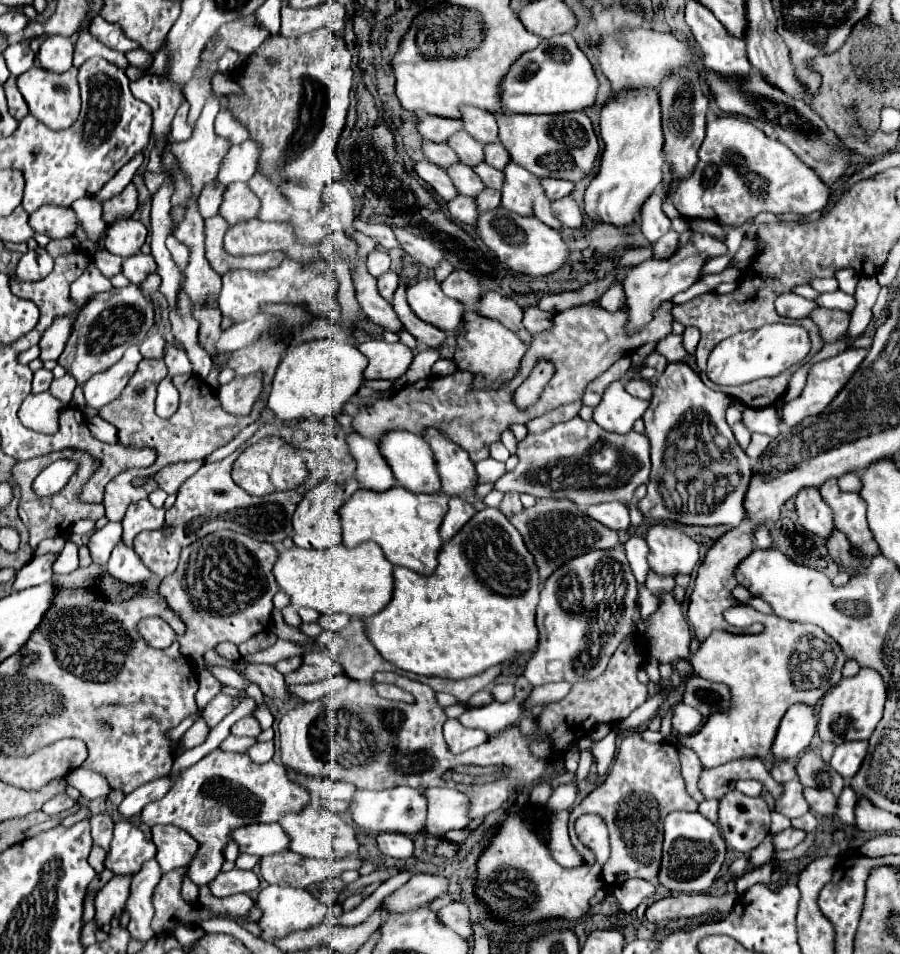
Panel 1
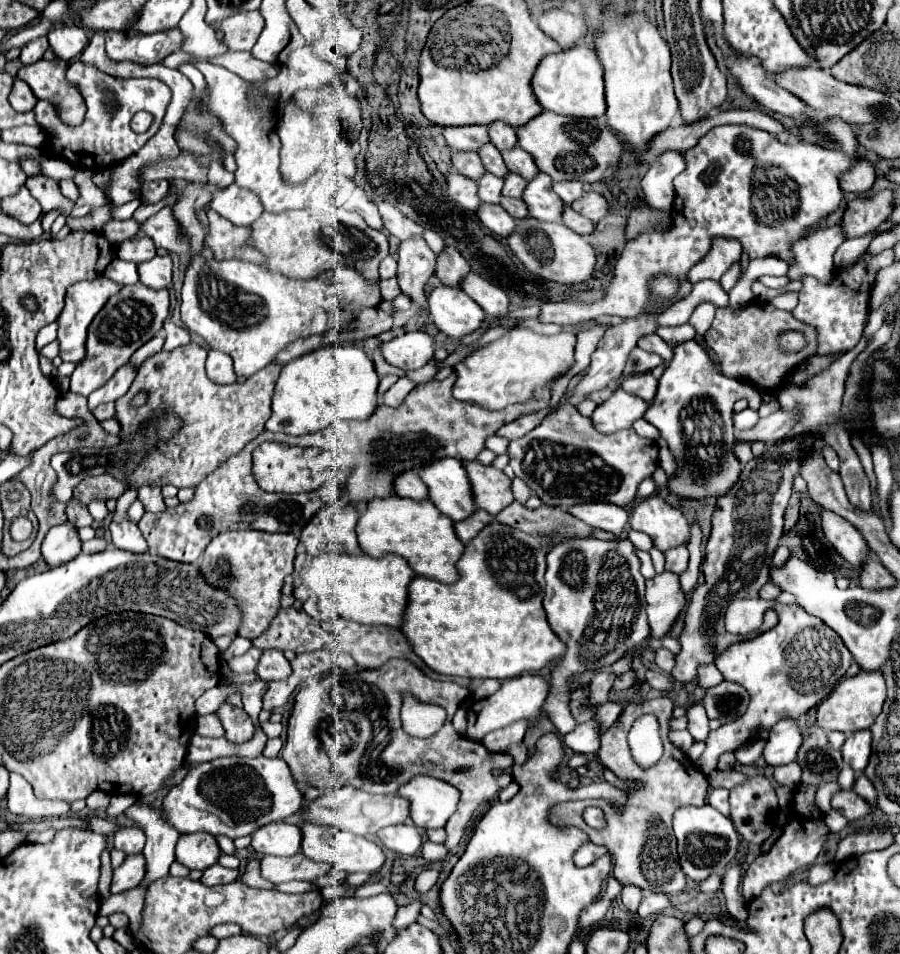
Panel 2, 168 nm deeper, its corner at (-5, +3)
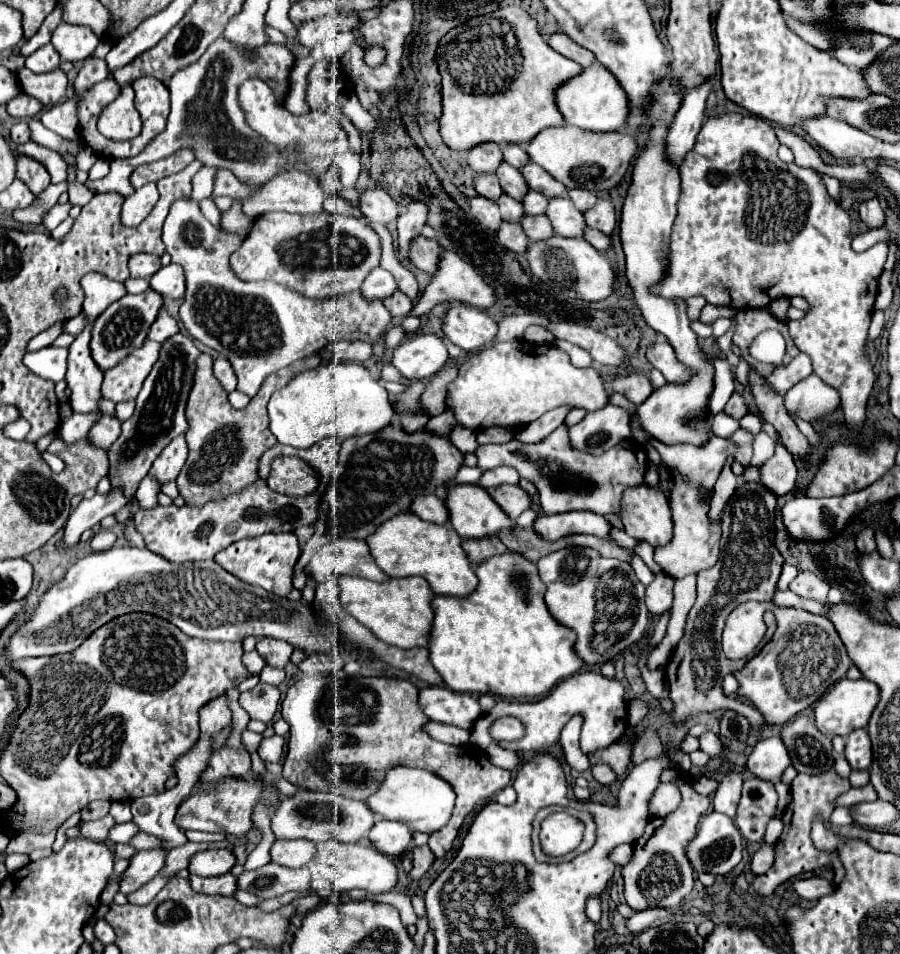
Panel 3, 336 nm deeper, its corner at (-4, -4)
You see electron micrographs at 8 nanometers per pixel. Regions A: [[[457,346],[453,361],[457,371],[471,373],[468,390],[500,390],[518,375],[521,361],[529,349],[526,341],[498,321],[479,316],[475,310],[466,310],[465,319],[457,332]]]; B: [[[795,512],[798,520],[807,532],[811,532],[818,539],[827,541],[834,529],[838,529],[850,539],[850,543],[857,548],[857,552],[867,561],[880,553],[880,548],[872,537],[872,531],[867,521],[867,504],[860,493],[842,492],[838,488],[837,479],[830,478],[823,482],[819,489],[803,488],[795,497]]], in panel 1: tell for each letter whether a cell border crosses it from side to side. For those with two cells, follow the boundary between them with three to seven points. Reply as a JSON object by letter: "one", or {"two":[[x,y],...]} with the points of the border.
{"A":"one","B":{"two":[[819,489],[818,491],[822,499],[832,510],[835,528]]}}

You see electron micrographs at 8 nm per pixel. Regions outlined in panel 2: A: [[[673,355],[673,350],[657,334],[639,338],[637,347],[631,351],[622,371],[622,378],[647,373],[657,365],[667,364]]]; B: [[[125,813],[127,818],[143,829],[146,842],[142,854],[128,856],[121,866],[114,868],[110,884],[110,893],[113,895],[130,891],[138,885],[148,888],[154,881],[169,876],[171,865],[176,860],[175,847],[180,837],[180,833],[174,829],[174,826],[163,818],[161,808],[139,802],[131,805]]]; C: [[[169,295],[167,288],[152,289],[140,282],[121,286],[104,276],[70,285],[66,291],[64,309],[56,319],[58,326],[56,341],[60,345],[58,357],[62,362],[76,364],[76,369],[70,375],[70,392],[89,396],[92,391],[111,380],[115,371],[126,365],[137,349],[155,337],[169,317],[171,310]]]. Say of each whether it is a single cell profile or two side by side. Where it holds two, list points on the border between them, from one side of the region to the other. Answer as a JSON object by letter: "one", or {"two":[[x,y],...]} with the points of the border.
{"A":{"two":[[637,347],[659,355],[665,363]]},"B":{"two":[[142,854],[145,862],[145,872],[139,884]]},"C":{"two":[[122,286],[102,305],[88,324],[84,356],[76,364]]}}

